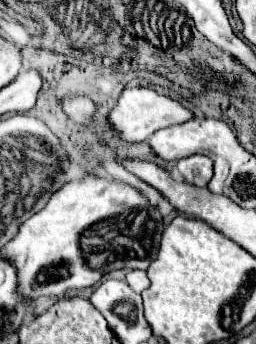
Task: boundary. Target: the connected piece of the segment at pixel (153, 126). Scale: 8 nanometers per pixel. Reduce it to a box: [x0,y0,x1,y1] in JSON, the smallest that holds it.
[108,87,194,141]

